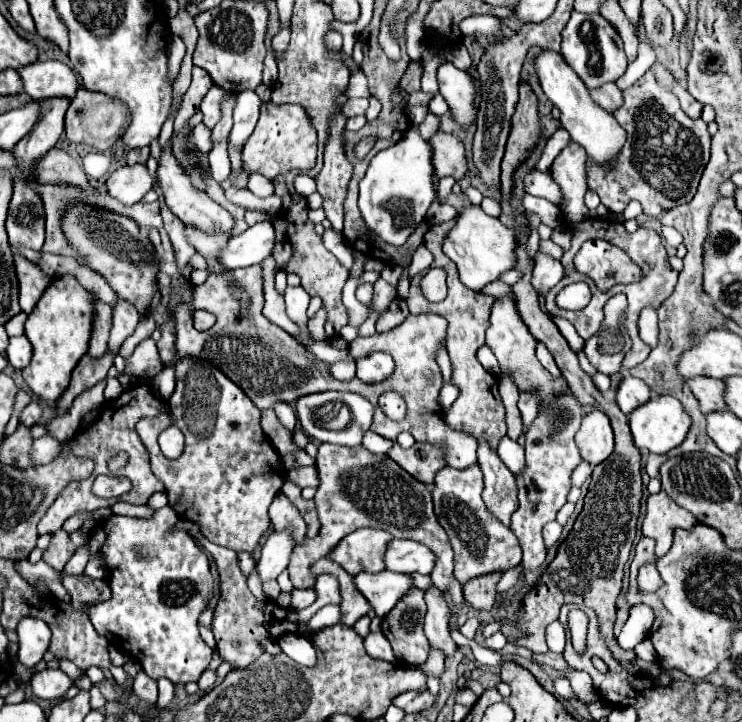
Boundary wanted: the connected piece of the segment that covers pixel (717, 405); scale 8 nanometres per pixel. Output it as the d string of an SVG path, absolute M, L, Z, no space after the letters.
M690 378L688 386L692 386L692 392L696 394L696 398L700 398L700 410L704 410L706 414L716 410L726 410L726 402L724 402L726 386L722 380Z

